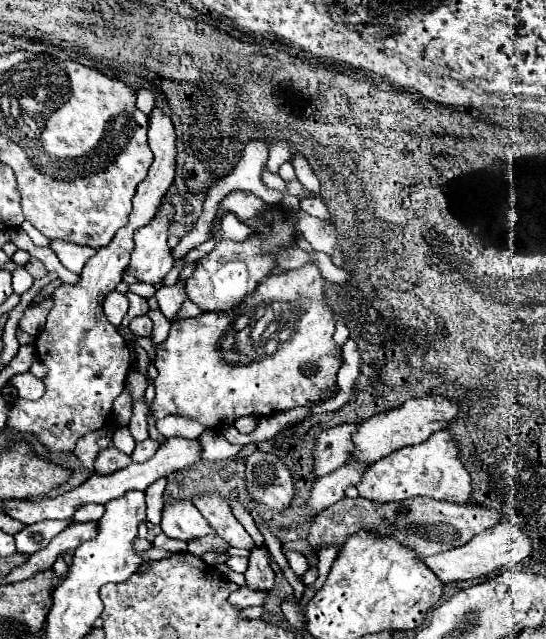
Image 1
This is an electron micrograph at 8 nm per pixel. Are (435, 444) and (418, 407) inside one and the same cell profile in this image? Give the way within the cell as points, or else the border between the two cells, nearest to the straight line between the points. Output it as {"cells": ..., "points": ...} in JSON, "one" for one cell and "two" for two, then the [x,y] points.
{"cells":"two","points":[[368,467],[375,464],[377,460],[392,454],[395,450],[421,444],[433,432],[448,429]]}

